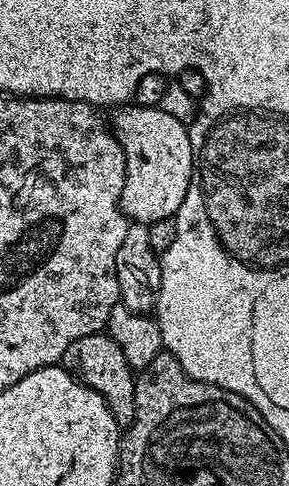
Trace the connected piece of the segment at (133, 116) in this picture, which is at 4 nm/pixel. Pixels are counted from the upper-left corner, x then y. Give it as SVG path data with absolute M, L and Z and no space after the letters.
M134 102L116 107L114 112L115 117L110 117L109 127L114 132L121 150L125 150L125 186L121 190L119 203L123 215L128 221L148 226L155 226L158 220L170 221L179 211L181 202L185 202L185 194L189 190L191 181L191 170L195 166L188 125L173 118L173 114L165 114L163 108L150 108Z

